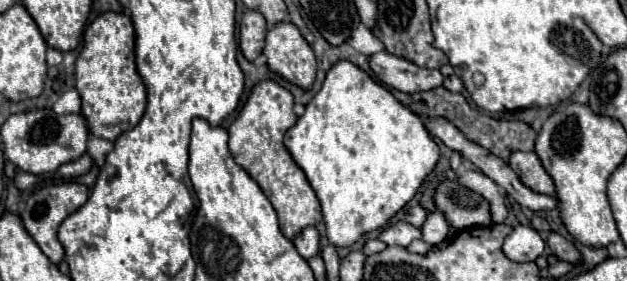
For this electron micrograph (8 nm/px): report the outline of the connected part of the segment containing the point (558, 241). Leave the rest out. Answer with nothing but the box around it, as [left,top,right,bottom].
[548,233,578,263]

